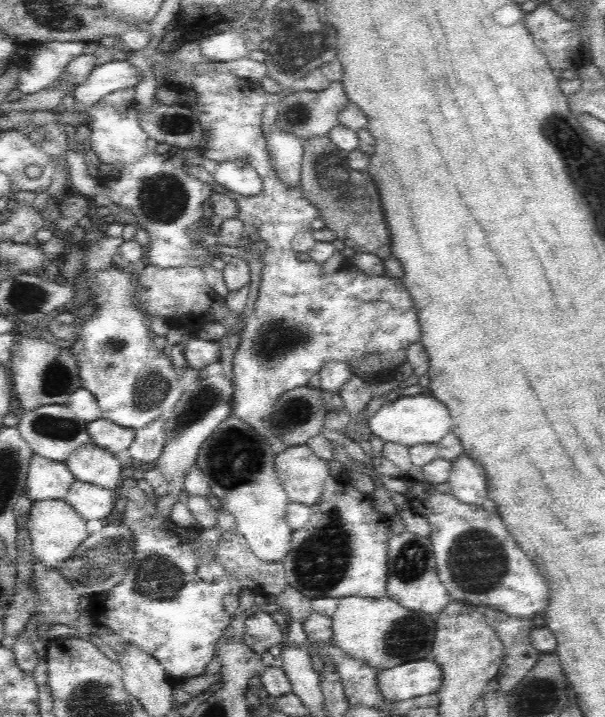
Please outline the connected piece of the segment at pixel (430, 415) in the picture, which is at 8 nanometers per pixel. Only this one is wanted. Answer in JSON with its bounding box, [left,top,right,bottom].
[368,394,450,444]

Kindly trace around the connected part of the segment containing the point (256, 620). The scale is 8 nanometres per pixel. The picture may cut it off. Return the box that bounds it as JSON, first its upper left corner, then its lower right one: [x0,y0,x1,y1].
[243,607,286,654]

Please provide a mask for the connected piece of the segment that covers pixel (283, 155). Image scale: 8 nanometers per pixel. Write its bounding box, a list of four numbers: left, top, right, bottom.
[266,126,304,188]

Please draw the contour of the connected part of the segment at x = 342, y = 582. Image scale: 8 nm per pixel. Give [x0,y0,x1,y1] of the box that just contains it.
[283,471,392,599]

